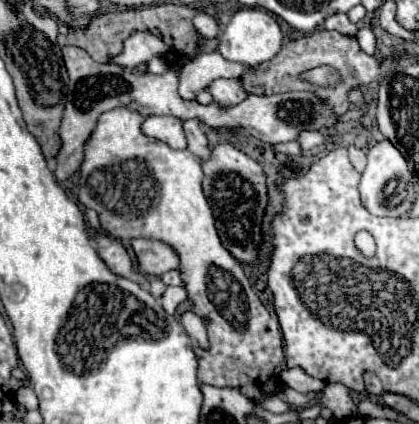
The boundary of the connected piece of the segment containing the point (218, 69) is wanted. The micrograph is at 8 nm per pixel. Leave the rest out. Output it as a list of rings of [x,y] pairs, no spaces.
[[[217,51],[199,53],[193,59],[189,59],[185,63],[183,71],[179,73],[179,81],[189,83],[189,91],[181,91],[181,97],[193,101],[199,95],[199,91],[203,91],[211,81],[215,81],[219,77],[239,79],[247,71],[255,71],[255,69],[247,69],[245,65],[225,61]]]

